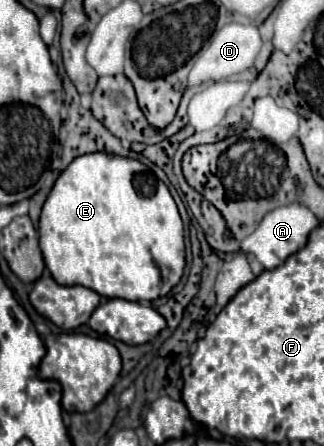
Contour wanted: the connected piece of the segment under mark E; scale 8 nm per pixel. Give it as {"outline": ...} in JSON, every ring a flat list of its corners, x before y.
{"outline":[[99,152,85,154,83,158,75,158,75,162,71,162,61,172,61,176,57,178,51,194,47,196,47,200,43,204,41,220,39,220,39,246,41,246,41,252,43,252,43,260,45,260,47,270,51,272,51,276,59,284,63,284,63,286,81,284,81,286,87,286,87,288,95,290,99,296,105,296,105,298,123,298,123,300,131,300,131,302,143,302,143,300,151,302,151,300,157,300,161,294,165,296,181,280,183,268,185,268,185,242,183,242,183,222,181,222,179,210,177,210,177,204,175,204,169,188,161,180,157,180,157,186,145,186,147,190,141,190,141,186,137,188,135,186,135,176,139,176,143,172,147,172,147,166,143,166,137,160,99,154]]}

